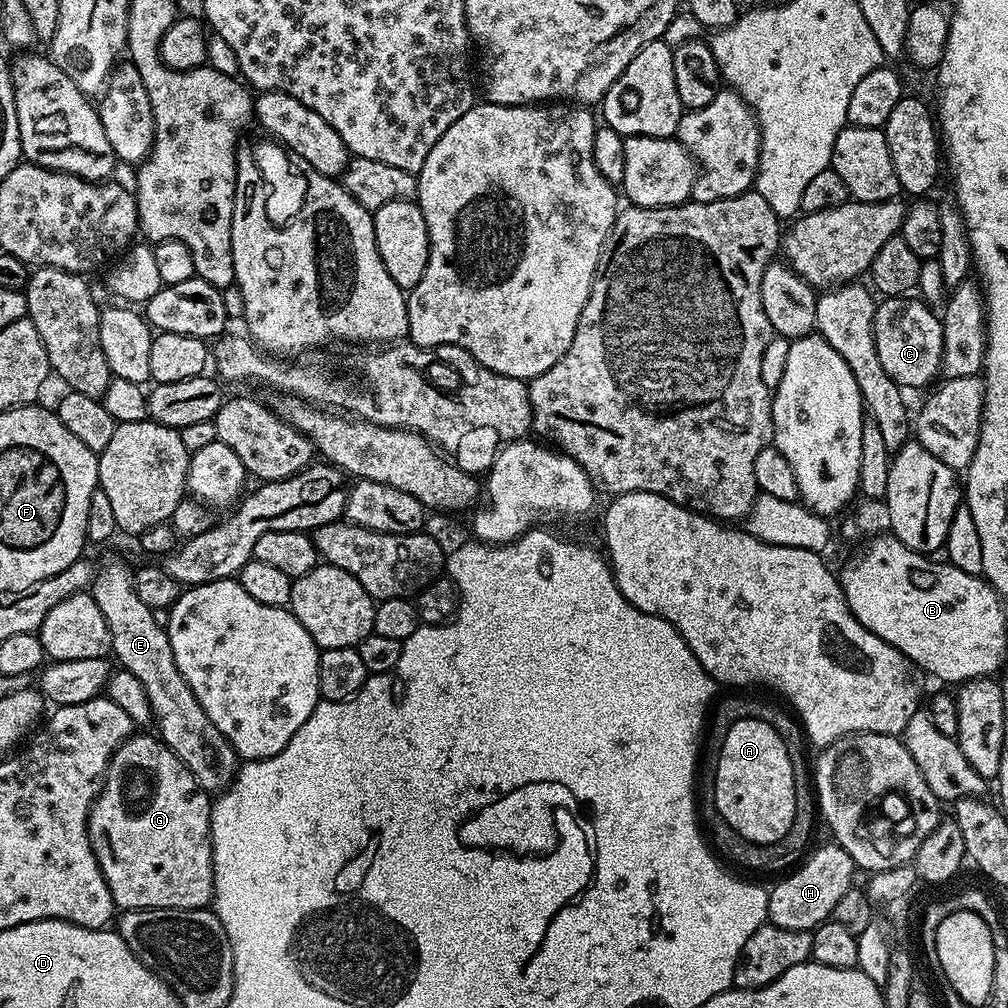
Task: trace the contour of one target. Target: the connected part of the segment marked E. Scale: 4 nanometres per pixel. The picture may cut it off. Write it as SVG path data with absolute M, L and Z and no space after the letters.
M124 564L97 567L90 591L94 602L98 602L98 610L102 610L102 618L106 618L106 626L112 635L111 655L115 663L123 671L134 674L134 678L142 682L146 698L150 698L152 719L159 739L183 762L186 770L194 774L205 792L223 792L232 785L232 779L236 777L236 751L224 737L222 730L218 730L218 726L214 726L214 722L206 718L206 710L198 706L198 698L194 698L190 686L186 686L186 678L182 678L174 662L174 650L170 650L167 627L161 621L159 624L154 609L146 606L142 598L138 598L133 569L128 569Z

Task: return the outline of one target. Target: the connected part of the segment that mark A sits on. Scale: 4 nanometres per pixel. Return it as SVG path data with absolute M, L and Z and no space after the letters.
M754 716L736 718L728 728L724 741L720 744L720 753L716 756L716 781L712 784L712 796L716 799L719 819L728 823L731 831L742 834L755 844L777 844L792 829L796 813L796 779L786 742L778 730L767 720Z

